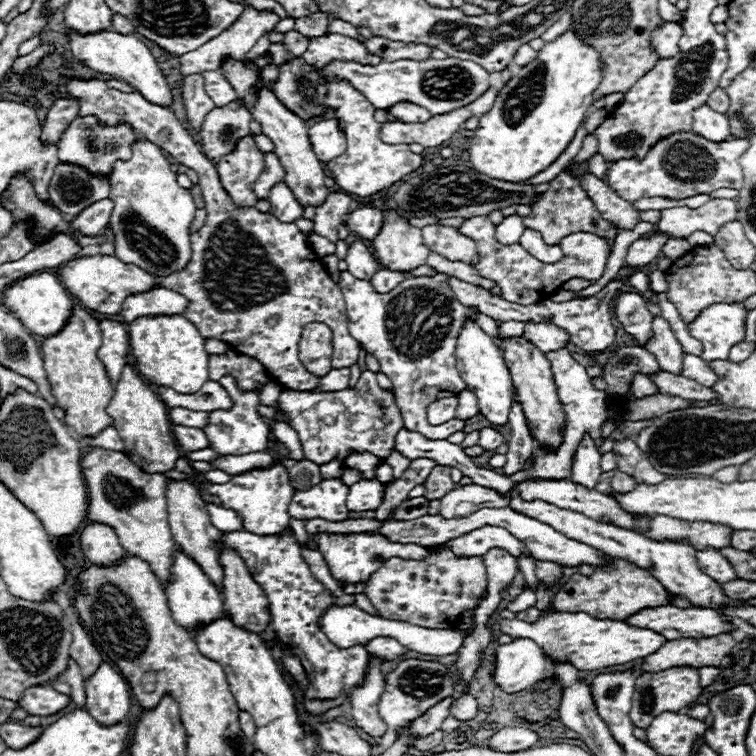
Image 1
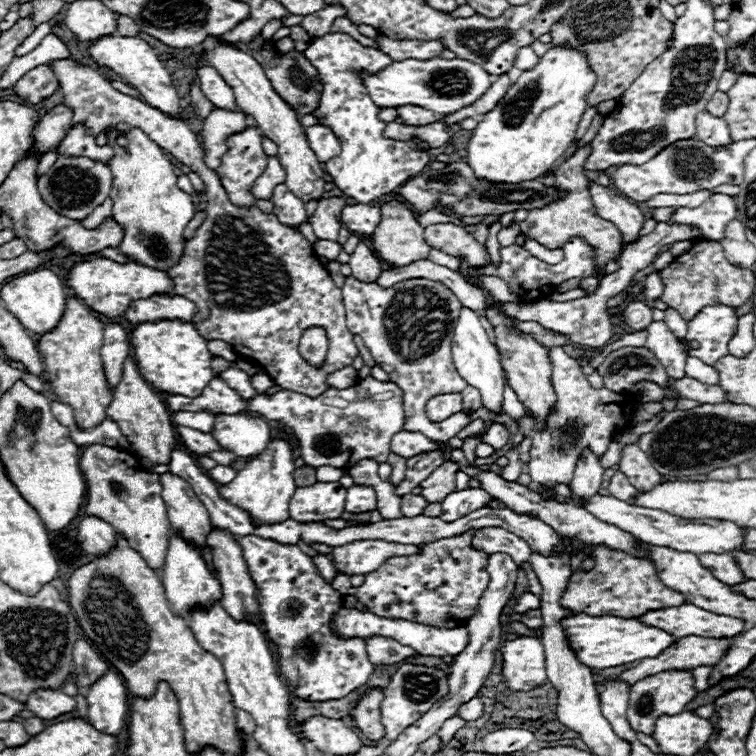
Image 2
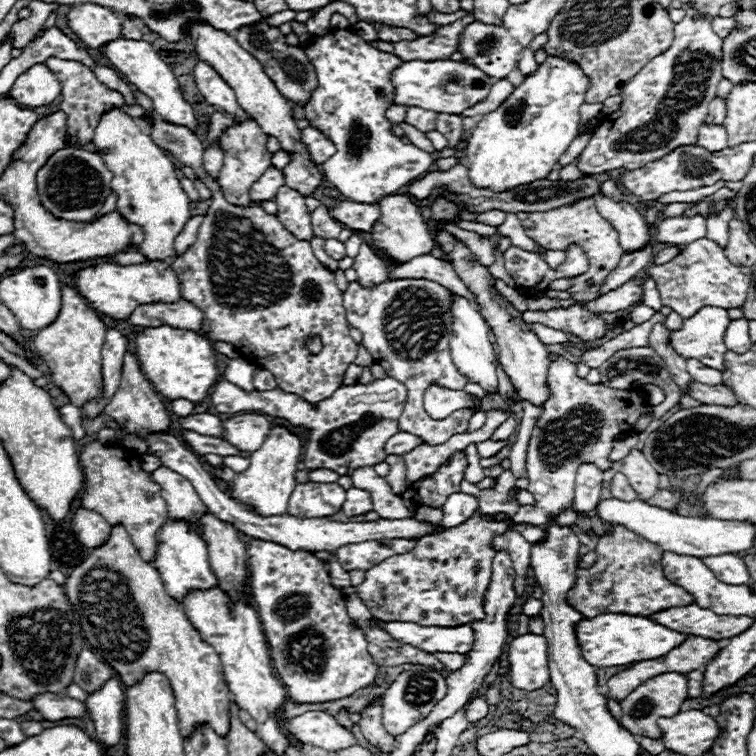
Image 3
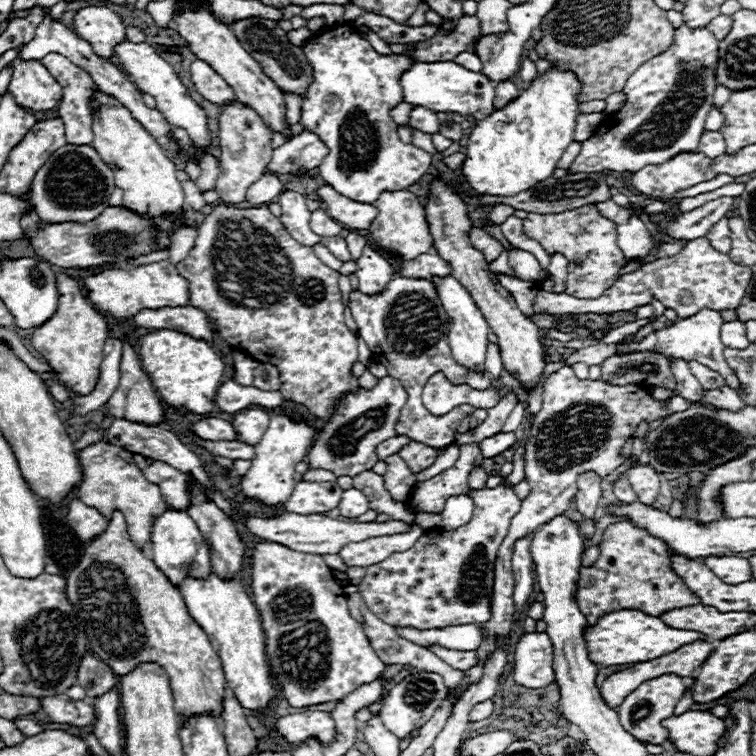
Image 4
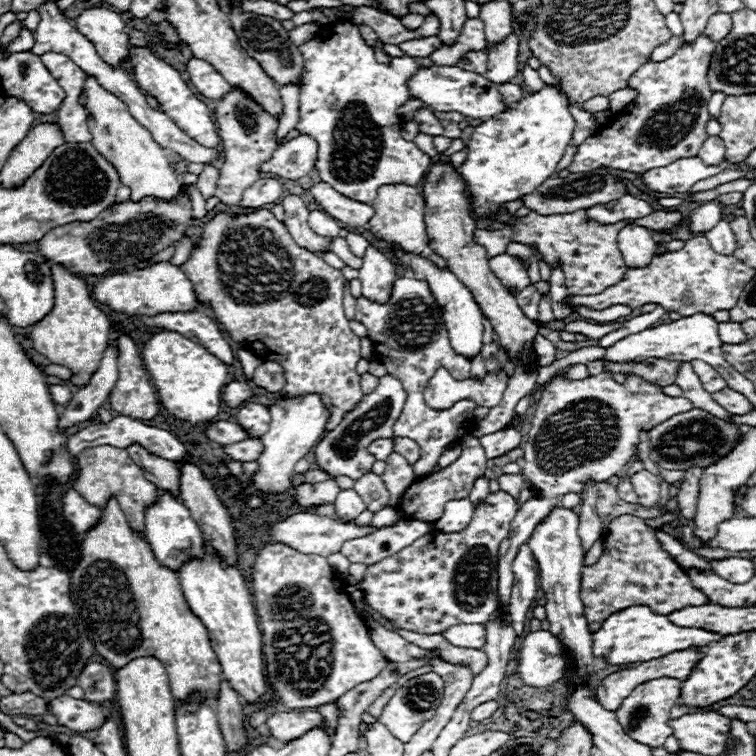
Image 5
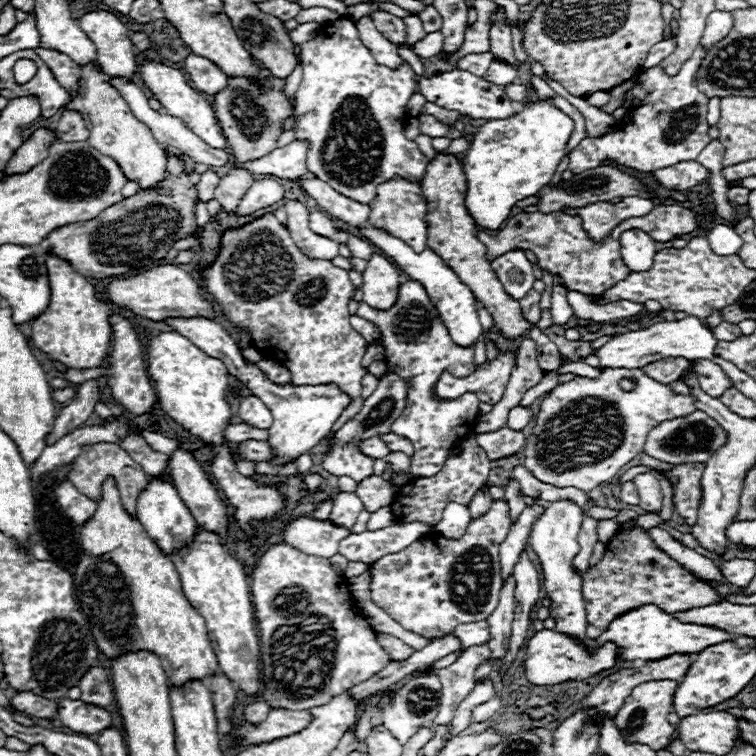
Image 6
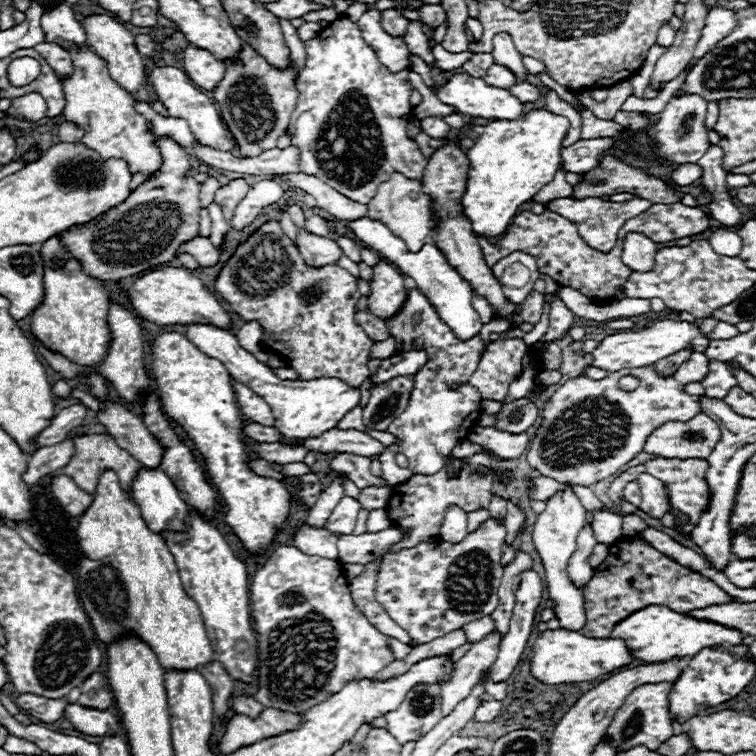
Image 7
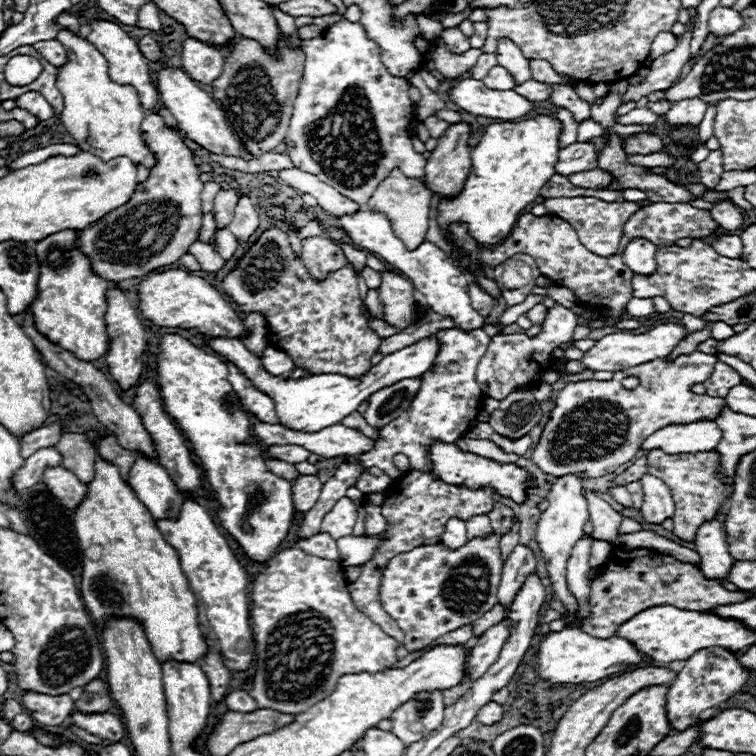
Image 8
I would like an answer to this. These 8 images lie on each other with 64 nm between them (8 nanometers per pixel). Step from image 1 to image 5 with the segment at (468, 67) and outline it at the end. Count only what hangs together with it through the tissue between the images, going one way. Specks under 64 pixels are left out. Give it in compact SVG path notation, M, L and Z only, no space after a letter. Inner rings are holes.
M434 64L430 68L418 68L412 80L408 80L408 90L410 90L410 98L422 100L424 106L432 110L438 110L438 112L454 110L468 118L488 120L508 108L506 104L502 104L502 96L494 82L490 82L482 74L474 74L458 66L436 66Z

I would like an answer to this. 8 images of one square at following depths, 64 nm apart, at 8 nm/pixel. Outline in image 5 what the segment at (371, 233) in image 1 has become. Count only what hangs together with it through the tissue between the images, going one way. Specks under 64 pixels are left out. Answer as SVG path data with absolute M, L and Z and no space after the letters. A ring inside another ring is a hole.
M326 182L314 184L310 194L326 210L326 214L330 214L334 220L350 224L352 228L362 228L374 216L374 208L370 204L356 202L356 200L350 200L350 198L342 196L340 192L336 192Z

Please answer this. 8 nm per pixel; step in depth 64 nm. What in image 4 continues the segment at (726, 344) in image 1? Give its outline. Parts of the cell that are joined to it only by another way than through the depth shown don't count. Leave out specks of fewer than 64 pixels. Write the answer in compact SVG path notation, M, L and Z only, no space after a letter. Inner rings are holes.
M700 310L690 318L680 318L678 322L674 322L668 328L662 328L658 332L652 332L650 336L646 336L642 342L638 344L630 344L630 346L618 346L618 354L628 354L628 352L636 352L636 350L654 350L666 358L682 358L682 360L700 360L702 364L706 364L708 368L720 372L726 380L726 384L734 390L738 390L738 382L734 372L730 370L730 366L724 360L724 344L720 340L720 328L724 324L724 318L718 310Z

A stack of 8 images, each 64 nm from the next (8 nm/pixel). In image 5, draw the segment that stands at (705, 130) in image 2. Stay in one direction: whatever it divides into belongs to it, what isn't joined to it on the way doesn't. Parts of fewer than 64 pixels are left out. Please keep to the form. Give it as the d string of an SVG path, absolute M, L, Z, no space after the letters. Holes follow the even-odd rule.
M708 136L698 152L706 164L718 164L724 158L724 142L720 136Z

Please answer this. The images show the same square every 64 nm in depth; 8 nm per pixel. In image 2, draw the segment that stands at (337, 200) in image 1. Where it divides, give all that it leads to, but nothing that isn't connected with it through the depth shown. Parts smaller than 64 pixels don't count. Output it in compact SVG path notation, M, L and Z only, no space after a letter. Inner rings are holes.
M332 196L332 198L322 198L318 202L316 212L310 216L312 230L318 238L328 238L328 240L338 240L338 230L342 228L340 214L346 206L346 198L342 196Z

